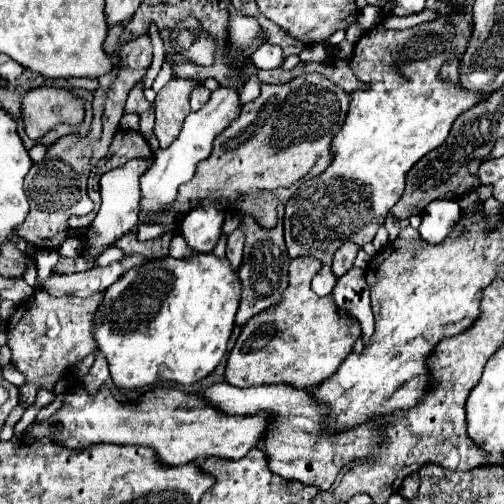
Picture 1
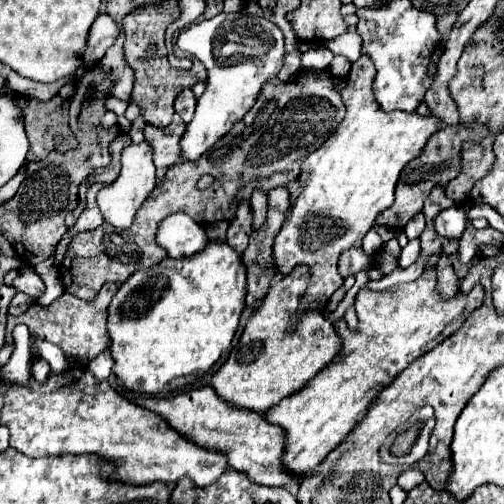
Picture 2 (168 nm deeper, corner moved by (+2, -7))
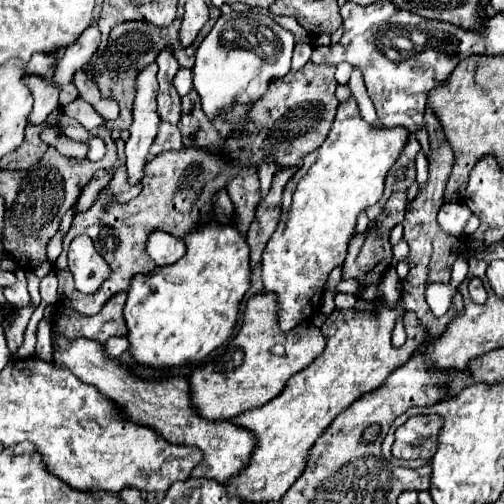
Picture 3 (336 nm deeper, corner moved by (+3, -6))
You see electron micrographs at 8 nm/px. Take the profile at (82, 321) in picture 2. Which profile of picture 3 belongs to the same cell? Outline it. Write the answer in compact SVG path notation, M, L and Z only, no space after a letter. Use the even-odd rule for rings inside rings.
M116 294L104 304L100 314L96 316L76 314L76 310L68 310L66 306L62 306L58 310L58 318L54 320L54 330L56 330L54 334L64 334L64 338L68 340L90 338L102 344L110 336L126 336L128 328L122 314L124 304L126 304L126 294Z

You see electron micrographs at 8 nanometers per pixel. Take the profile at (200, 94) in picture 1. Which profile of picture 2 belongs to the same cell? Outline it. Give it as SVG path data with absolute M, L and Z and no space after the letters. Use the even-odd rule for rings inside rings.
M185 89L179 93L179 97L175 99L175 111L181 115L181 119L185 123L189 123L195 115L195 107L197 107L197 99L193 95L191 89Z

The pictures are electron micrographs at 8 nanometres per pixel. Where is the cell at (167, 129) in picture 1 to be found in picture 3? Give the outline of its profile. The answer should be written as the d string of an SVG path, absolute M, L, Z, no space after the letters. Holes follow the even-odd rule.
M160 122L160 128L158 128L158 134L150 146L150 154L156 156L160 152L166 152L166 150L180 150L182 148L182 136L180 136L180 130L176 124L170 124L170 122Z

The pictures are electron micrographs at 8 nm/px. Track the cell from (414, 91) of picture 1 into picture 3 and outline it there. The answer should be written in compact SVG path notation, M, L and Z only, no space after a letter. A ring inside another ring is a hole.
M350 98L346 104L338 106L338 114L336 114L330 134L326 136L322 146L304 158L302 166L310 166L310 168L300 178L300 182L294 190L286 228L284 228L282 236L272 236L268 240L264 254L262 254L264 292L270 292L276 296L278 322L280 322L282 330L288 332L294 326L310 320L310 316L314 316L318 312L328 274L332 272L332 268L342 264L346 258L346 246L348 246L348 240L352 238L352 234L356 232L358 214L382 198L386 172L396 162L396 156L400 156L400 150L404 148L406 140L408 140L408 136L402 130L388 130L388 128L376 130L370 124L366 124L360 118L356 102Z

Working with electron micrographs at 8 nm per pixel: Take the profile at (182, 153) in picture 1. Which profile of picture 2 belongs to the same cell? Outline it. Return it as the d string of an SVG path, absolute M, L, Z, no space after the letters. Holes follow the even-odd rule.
M245 11L219 13L213 19L183 29L177 37L177 47L201 59L207 67L207 89L199 97L195 117L181 137L181 161L197 161L231 131L235 121L247 115L257 101L261 85L277 75L285 55L283 33L265 17L255 17Z

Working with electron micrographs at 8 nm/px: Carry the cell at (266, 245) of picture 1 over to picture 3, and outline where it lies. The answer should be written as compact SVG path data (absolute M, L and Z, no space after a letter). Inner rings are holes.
M288 166L288 168L278 168L278 172L274 174L272 180L272 188L268 192L268 196L264 196L260 200L260 204L256 206L256 216L248 228L248 246L250 246L250 264L252 268L256 266L256 262L262 256L262 250L266 246L266 242L270 240L270 236L274 234L278 220L280 220L280 198L282 198L282 190L286 186L286 182L296 174L298 166Z

